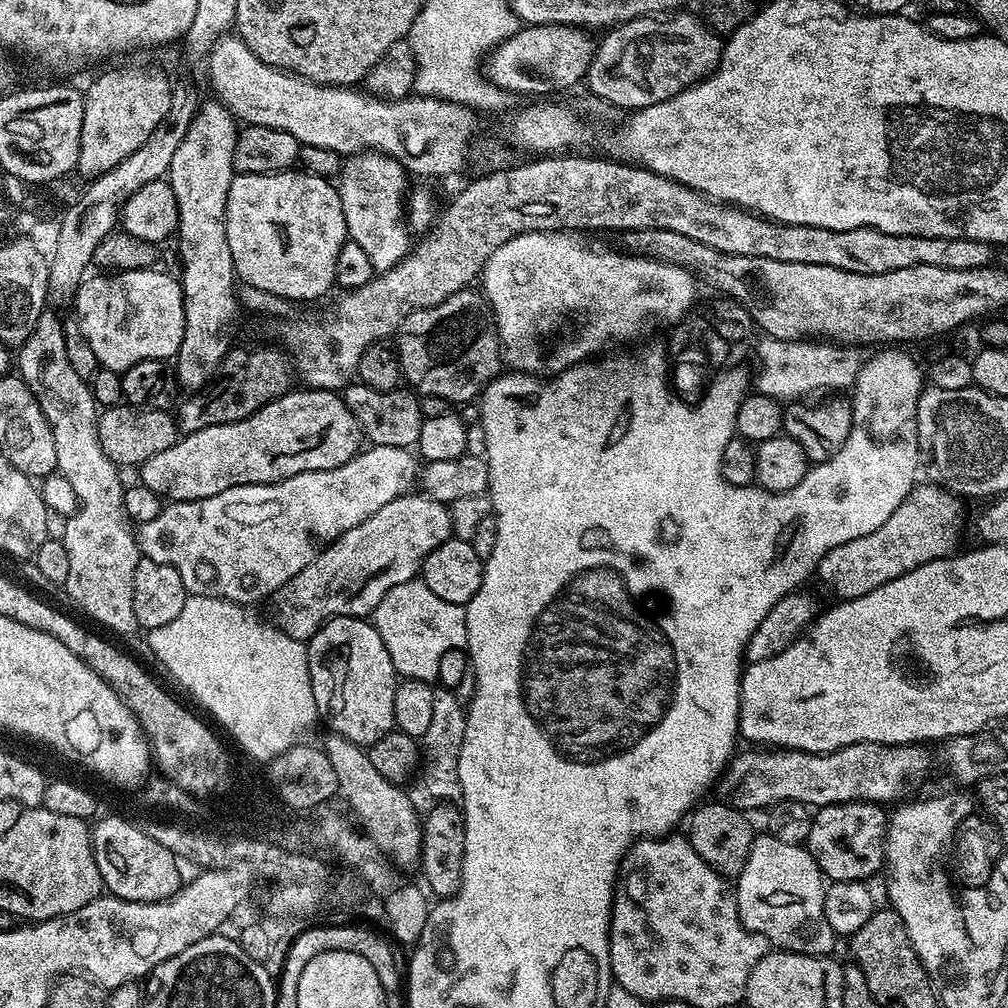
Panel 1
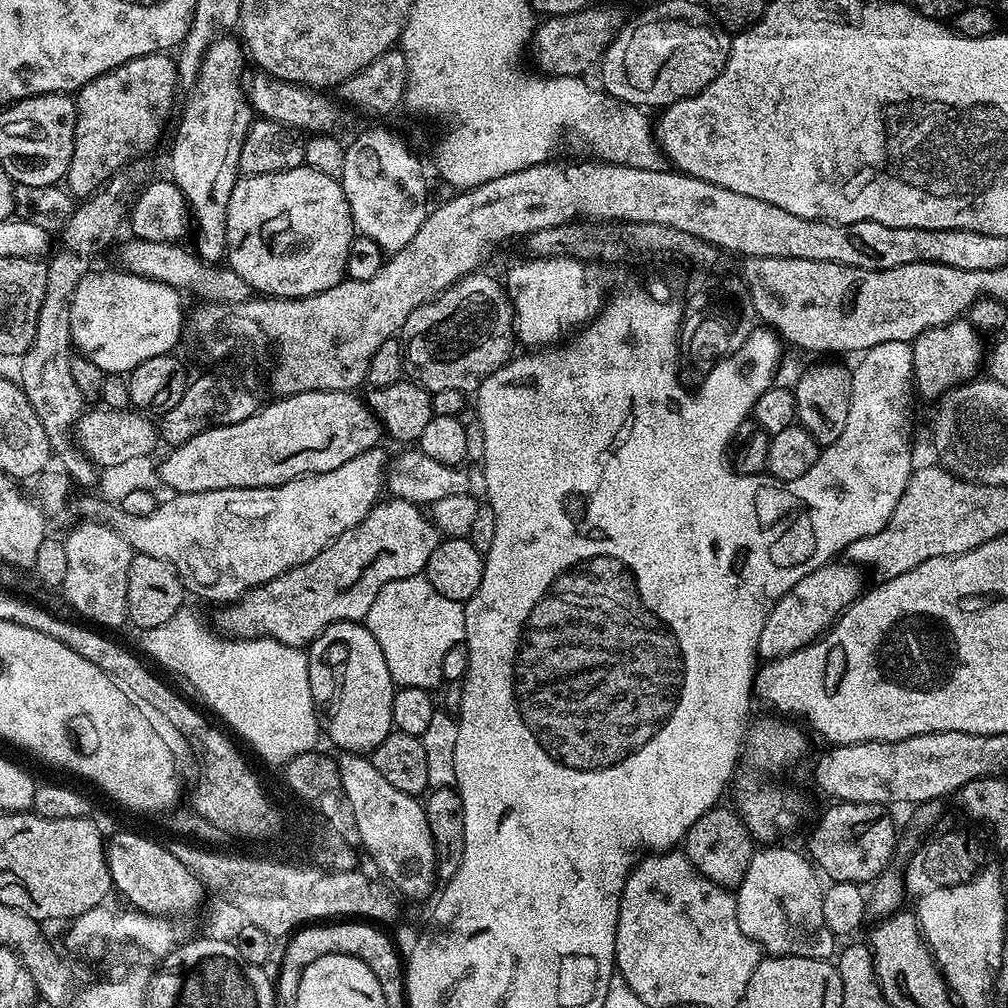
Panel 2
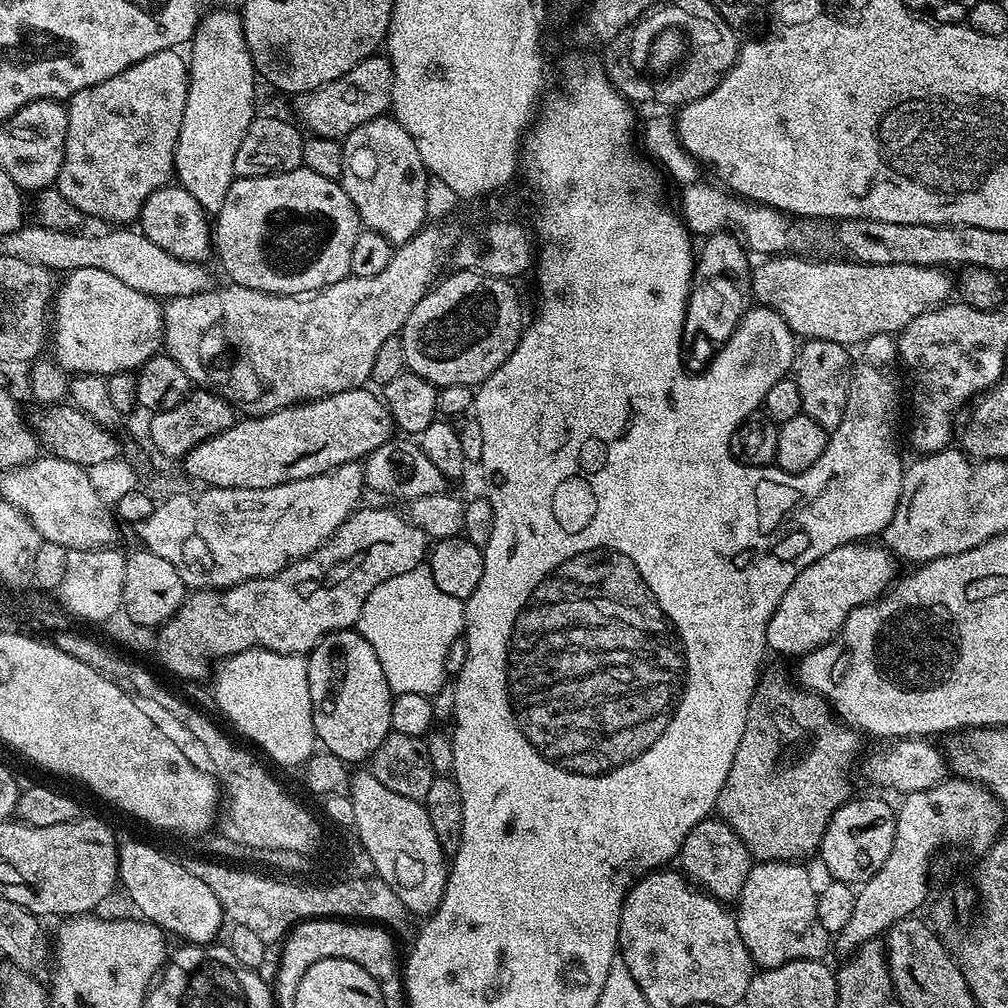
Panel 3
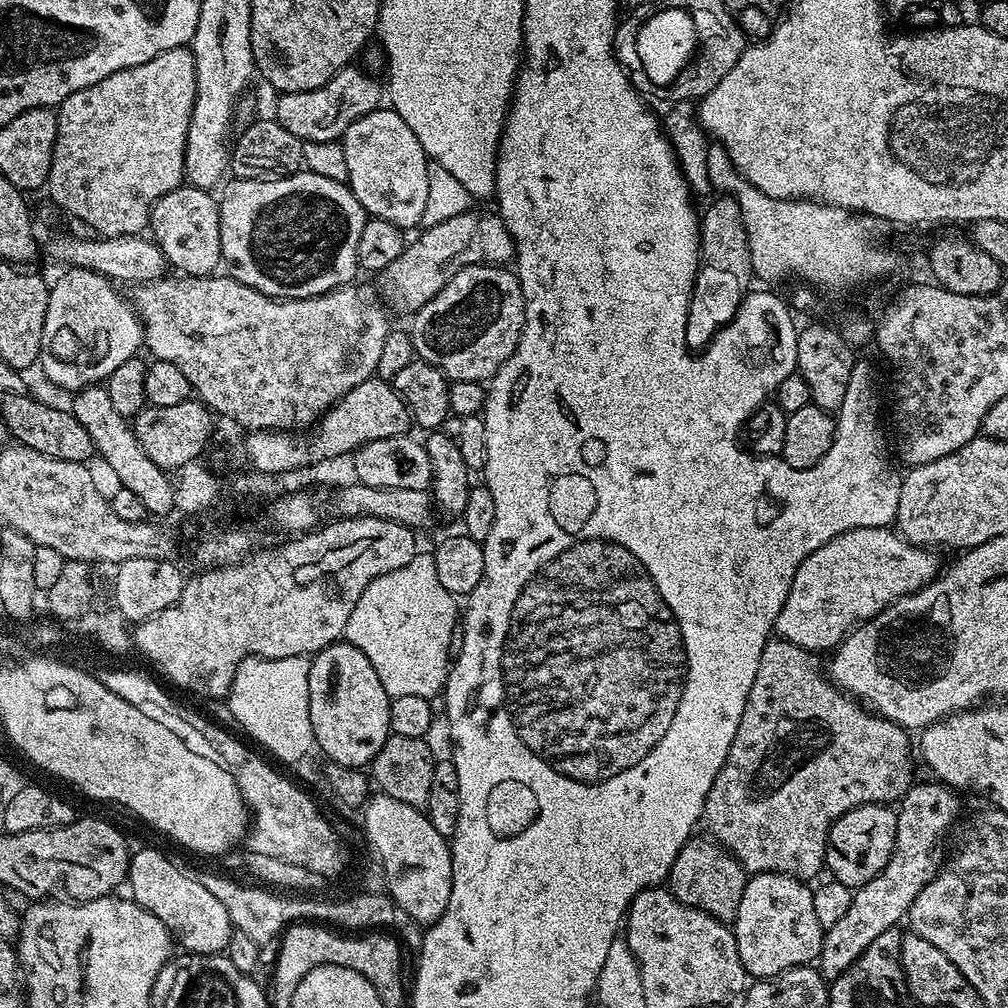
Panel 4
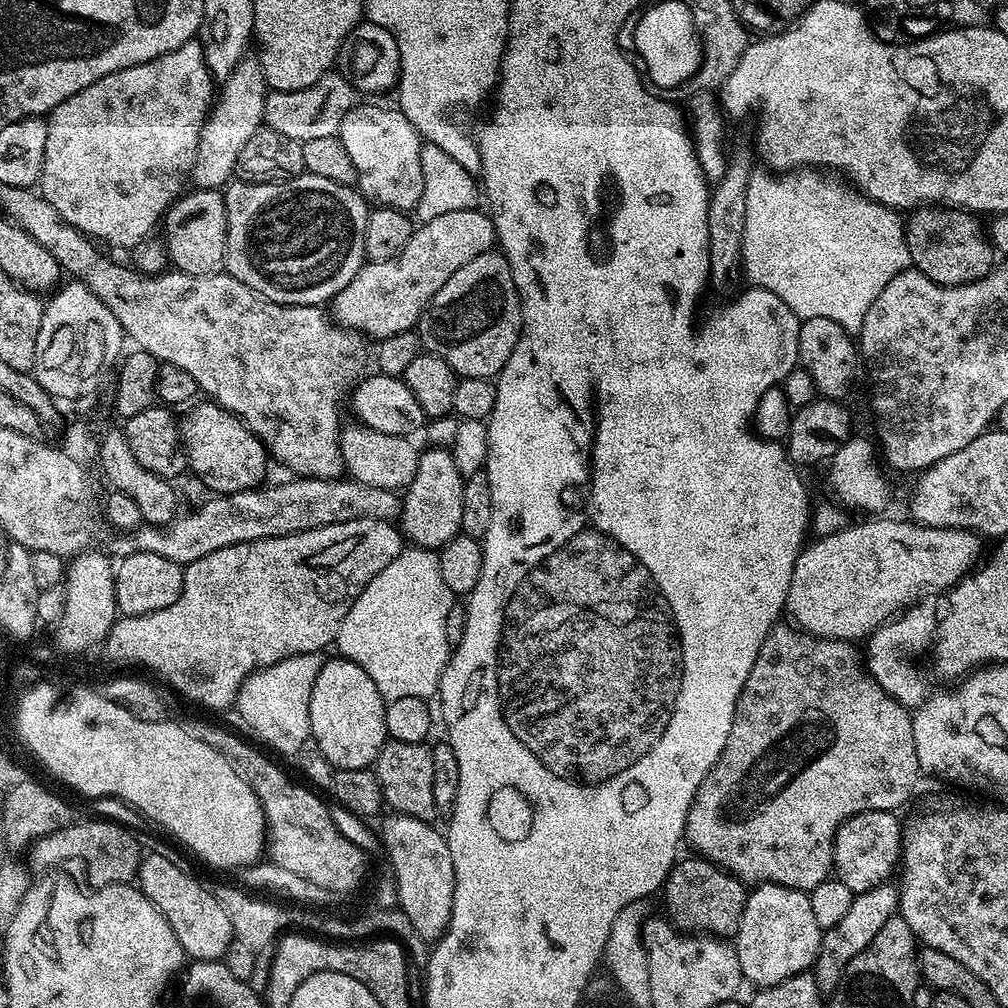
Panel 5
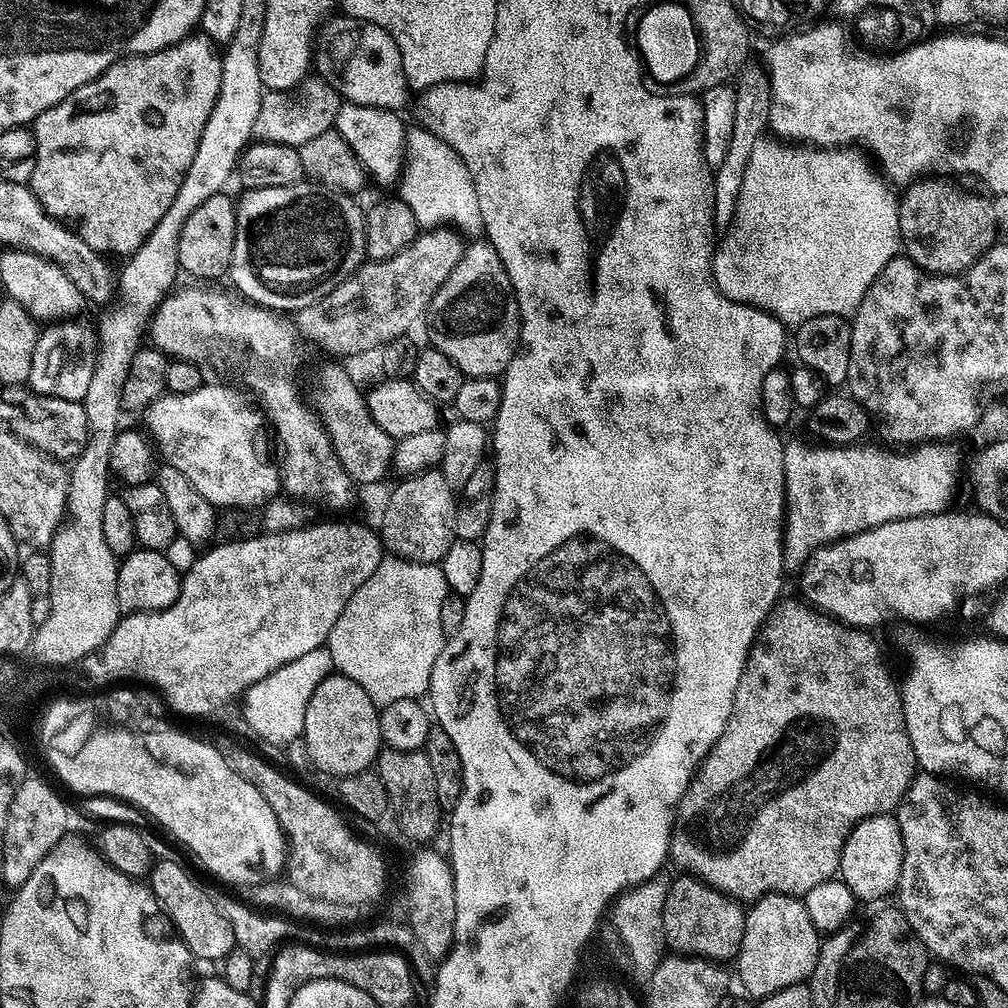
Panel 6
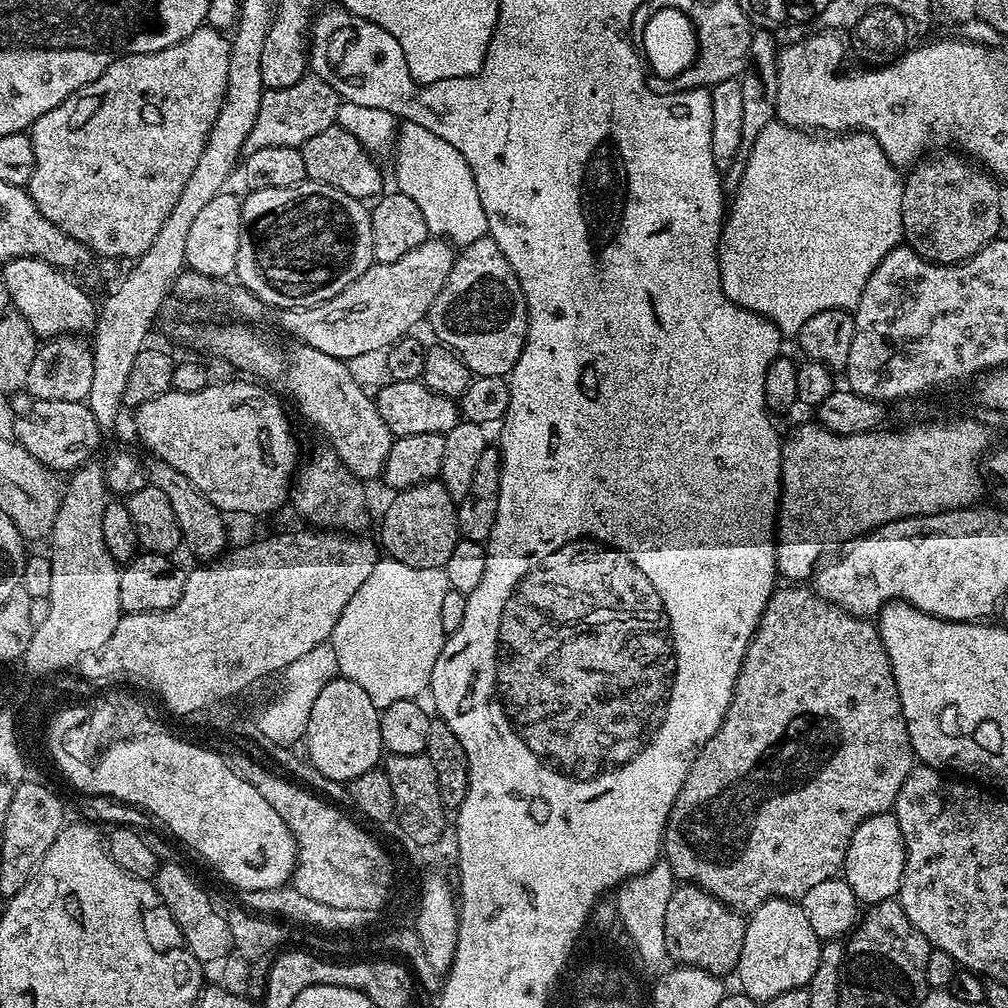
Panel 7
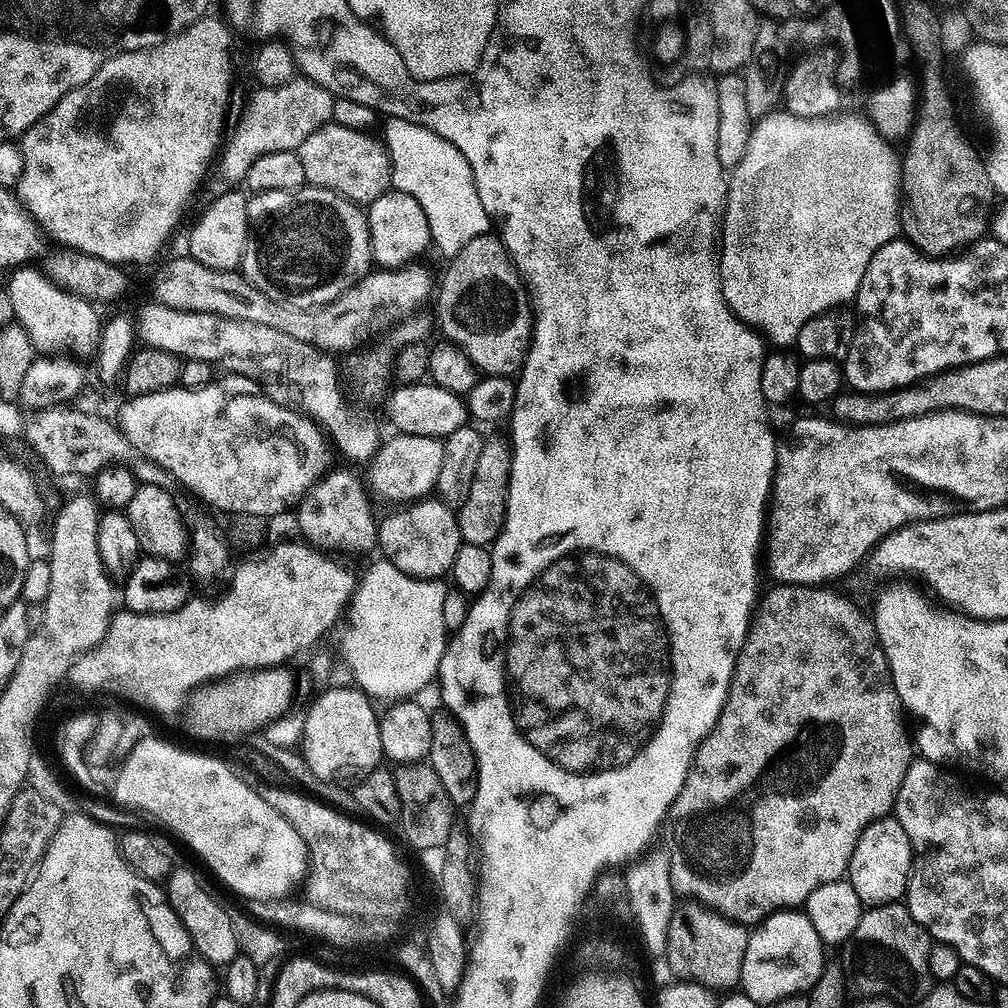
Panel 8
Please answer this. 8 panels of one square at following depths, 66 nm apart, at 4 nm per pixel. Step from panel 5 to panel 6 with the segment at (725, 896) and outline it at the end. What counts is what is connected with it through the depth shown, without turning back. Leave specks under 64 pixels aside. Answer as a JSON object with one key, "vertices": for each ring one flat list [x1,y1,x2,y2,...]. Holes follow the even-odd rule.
{"vertices":[[680,874,676,881,668,884,666,906,662,906,664,943,675,953,685,954,690,958,731,961,742,946,745,915,741,901,720,892,693,874]]}

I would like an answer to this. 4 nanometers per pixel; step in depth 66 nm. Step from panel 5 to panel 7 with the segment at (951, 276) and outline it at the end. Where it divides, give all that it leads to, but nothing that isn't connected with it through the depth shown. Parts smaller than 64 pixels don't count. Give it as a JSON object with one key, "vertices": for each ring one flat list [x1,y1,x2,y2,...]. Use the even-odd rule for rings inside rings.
{"vertices":[[956,156,921,159,903,181,903,243,932,264,962,264,1001,235,1000,192,993,177]]}

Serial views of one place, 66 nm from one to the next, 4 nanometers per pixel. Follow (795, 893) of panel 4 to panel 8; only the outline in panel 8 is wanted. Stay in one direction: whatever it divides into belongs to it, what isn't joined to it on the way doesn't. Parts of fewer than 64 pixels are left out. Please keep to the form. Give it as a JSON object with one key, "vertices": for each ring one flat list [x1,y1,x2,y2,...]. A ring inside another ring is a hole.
{"vertices":[[803,911,773,912,749,935,739,987,757,1006,771,1006,778,998,807,994,822,974,826,963,824,952,826,946,818,938,818,930,810,926,810,918]]}

